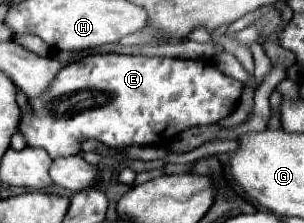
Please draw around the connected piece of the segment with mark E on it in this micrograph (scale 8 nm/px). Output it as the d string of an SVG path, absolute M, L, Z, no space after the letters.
M94 54L80 62L64 66L50 82L48 90L36 98L28 98L30 112L22 112L18 132L32 148L44 148L50 158L76 156L82 142L96 138L110 148L128 146L160 146L174 134L192 126L216 124L234 112L242 94L242 82L222 74L206 60L182 60L168 56L126 56L126 54Z

